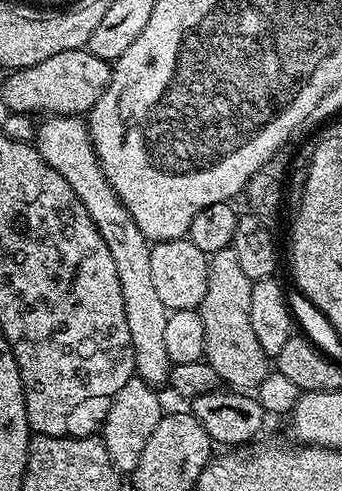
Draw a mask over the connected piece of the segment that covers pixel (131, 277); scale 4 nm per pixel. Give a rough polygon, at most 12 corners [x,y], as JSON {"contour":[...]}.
{"contour":[[47,117],[40,156],[104,236],[137,377],[165,387],[168,312],[150,239],[108,184],[81,117]]}

